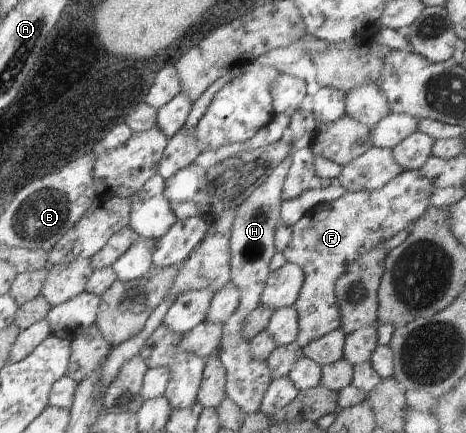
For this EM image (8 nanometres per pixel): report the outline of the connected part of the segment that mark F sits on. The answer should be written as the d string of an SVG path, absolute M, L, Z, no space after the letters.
M404 170L380 189L346 192L334 201L312 207L292 225L292 239L281 252L288 262L298 264L305 275L294 305L299 323L296 343L301 348L341 327L335 283L349 264L402 229L412 229L430 207L430 197L435 191L420 170Z

